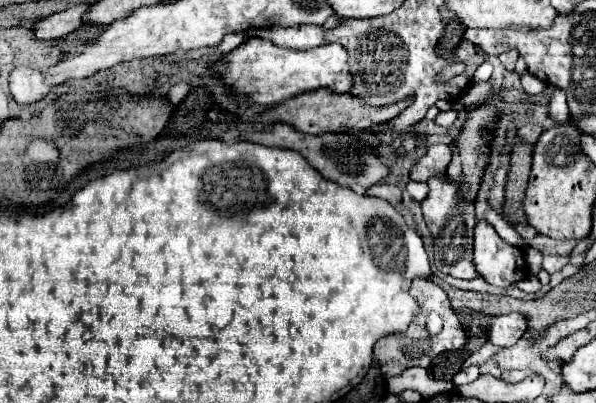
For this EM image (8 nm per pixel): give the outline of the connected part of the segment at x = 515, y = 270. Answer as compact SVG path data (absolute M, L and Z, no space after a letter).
M477 220L475 224L475 268L493 286L511 286L527 276L523 250L507 244L495 228Z

